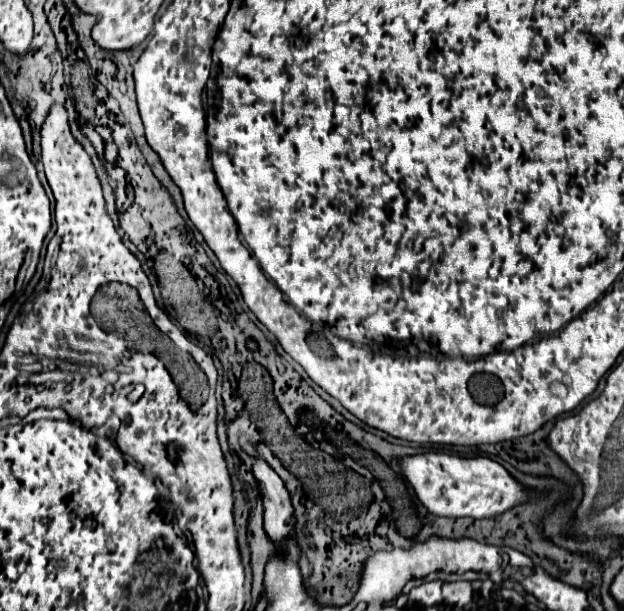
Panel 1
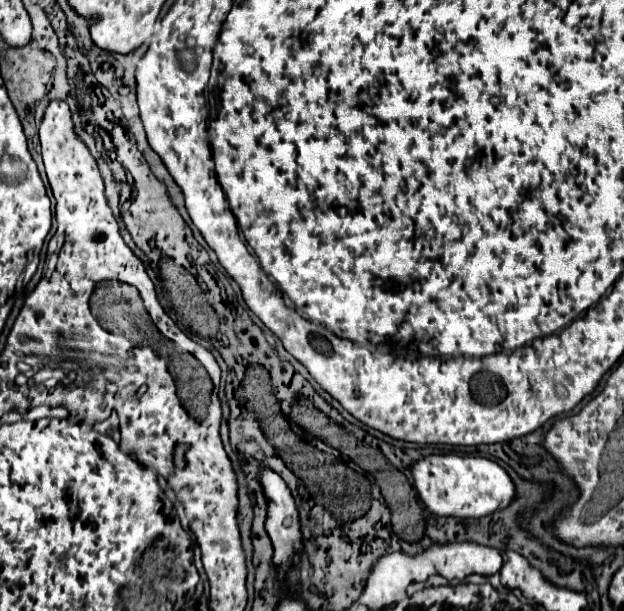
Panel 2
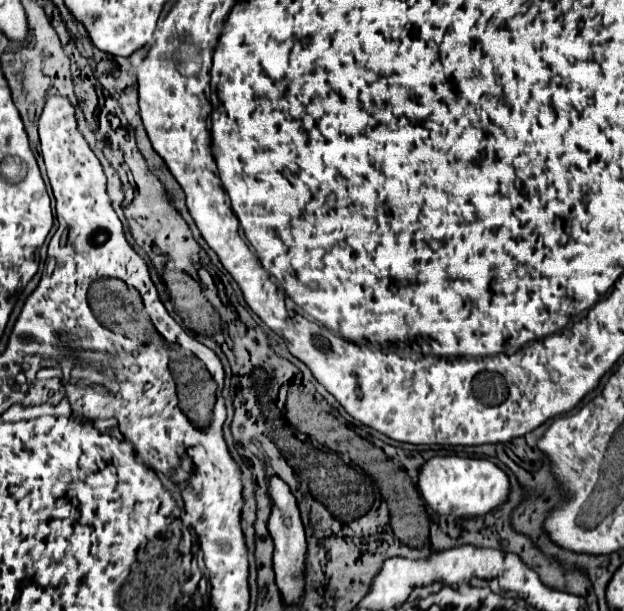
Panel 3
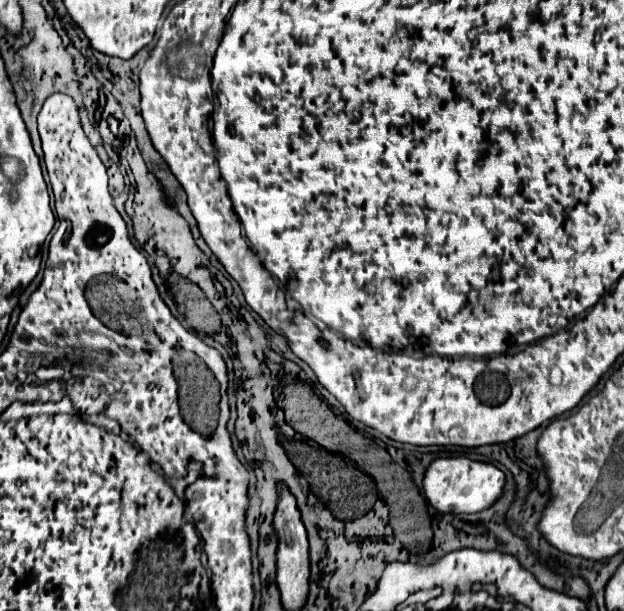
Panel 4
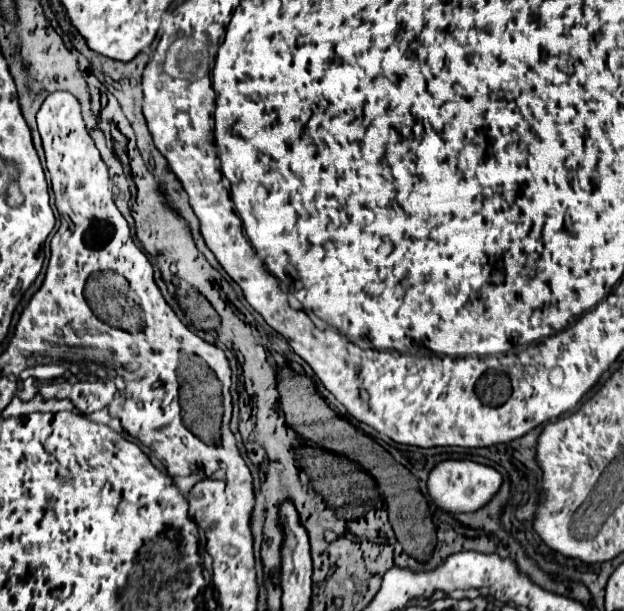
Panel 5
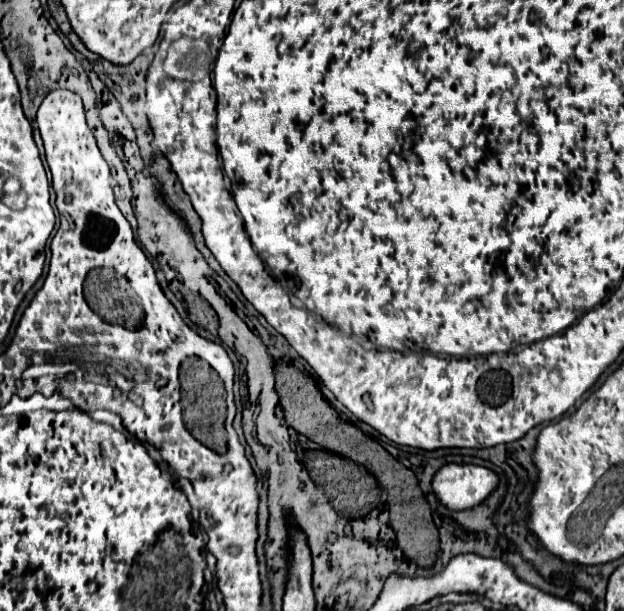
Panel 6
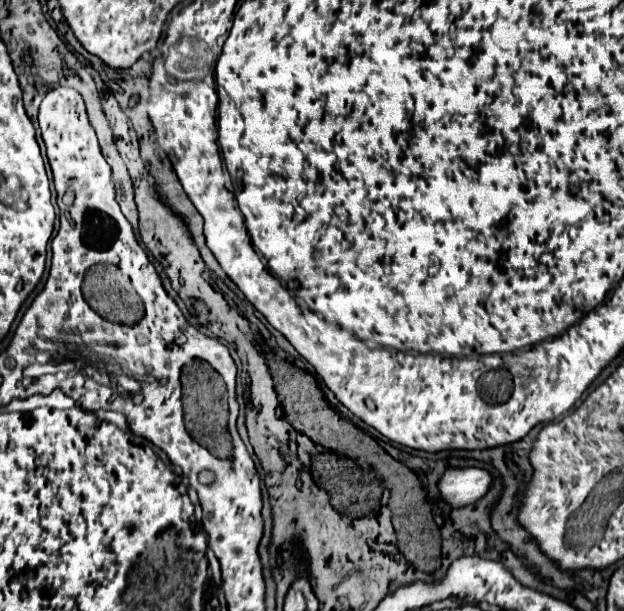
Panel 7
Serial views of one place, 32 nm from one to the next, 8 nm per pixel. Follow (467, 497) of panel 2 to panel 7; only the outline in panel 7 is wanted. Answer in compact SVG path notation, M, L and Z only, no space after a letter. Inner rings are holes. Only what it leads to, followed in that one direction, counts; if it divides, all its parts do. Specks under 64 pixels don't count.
M450 468L442 476L438 488L442 498L450 506L468 506L486 494L486 490L490 488L490 474L480 468Z

